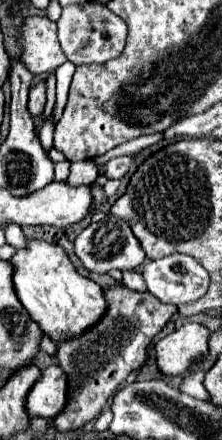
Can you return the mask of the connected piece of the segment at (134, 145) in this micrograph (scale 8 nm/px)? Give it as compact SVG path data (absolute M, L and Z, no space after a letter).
M163 132L155 133L152 135L144 135L113 148L104 155L94 158L93 161L95 164L105 164L117 156L137 153L146 147L159 143L162 139Z

